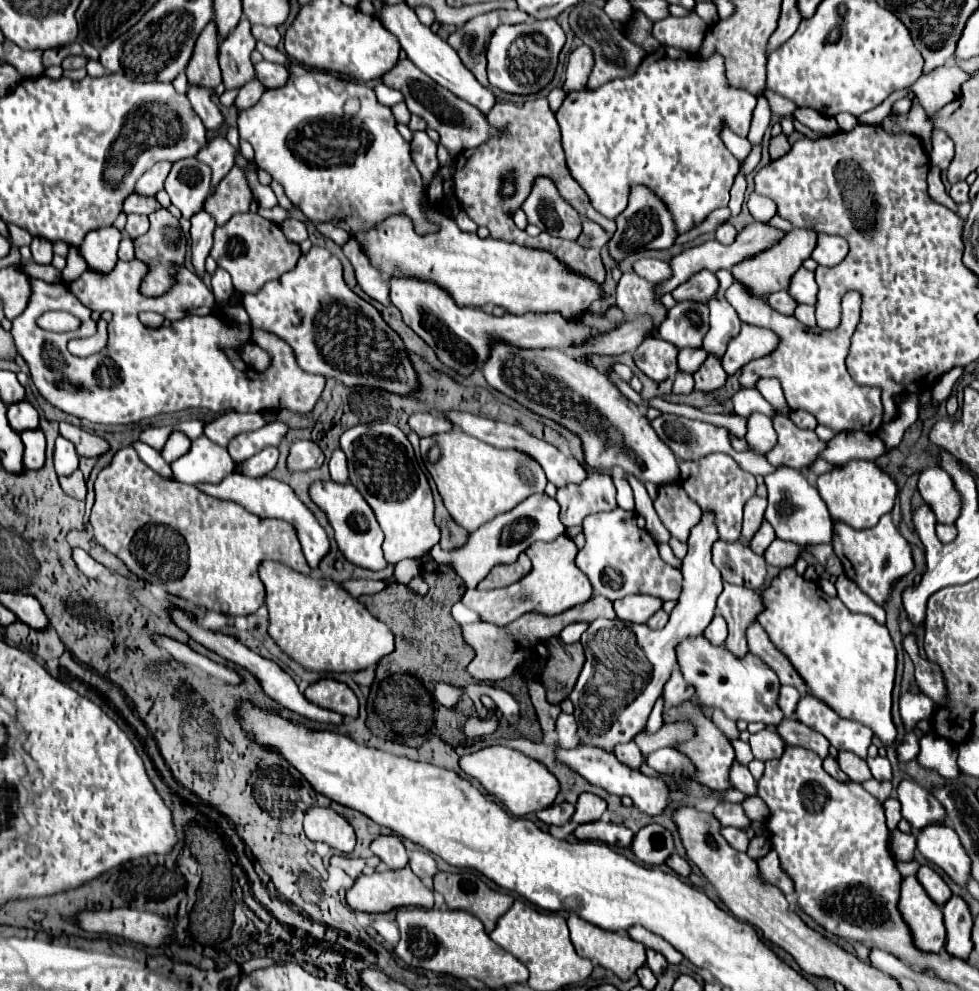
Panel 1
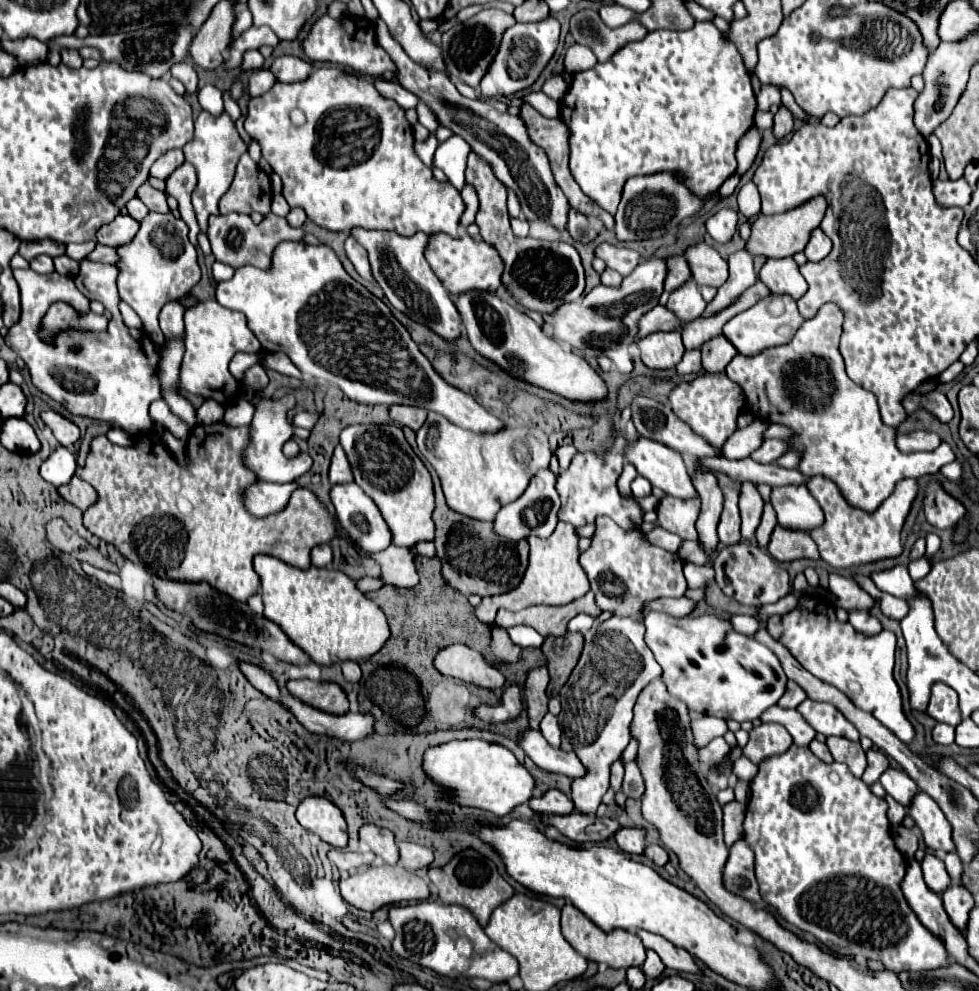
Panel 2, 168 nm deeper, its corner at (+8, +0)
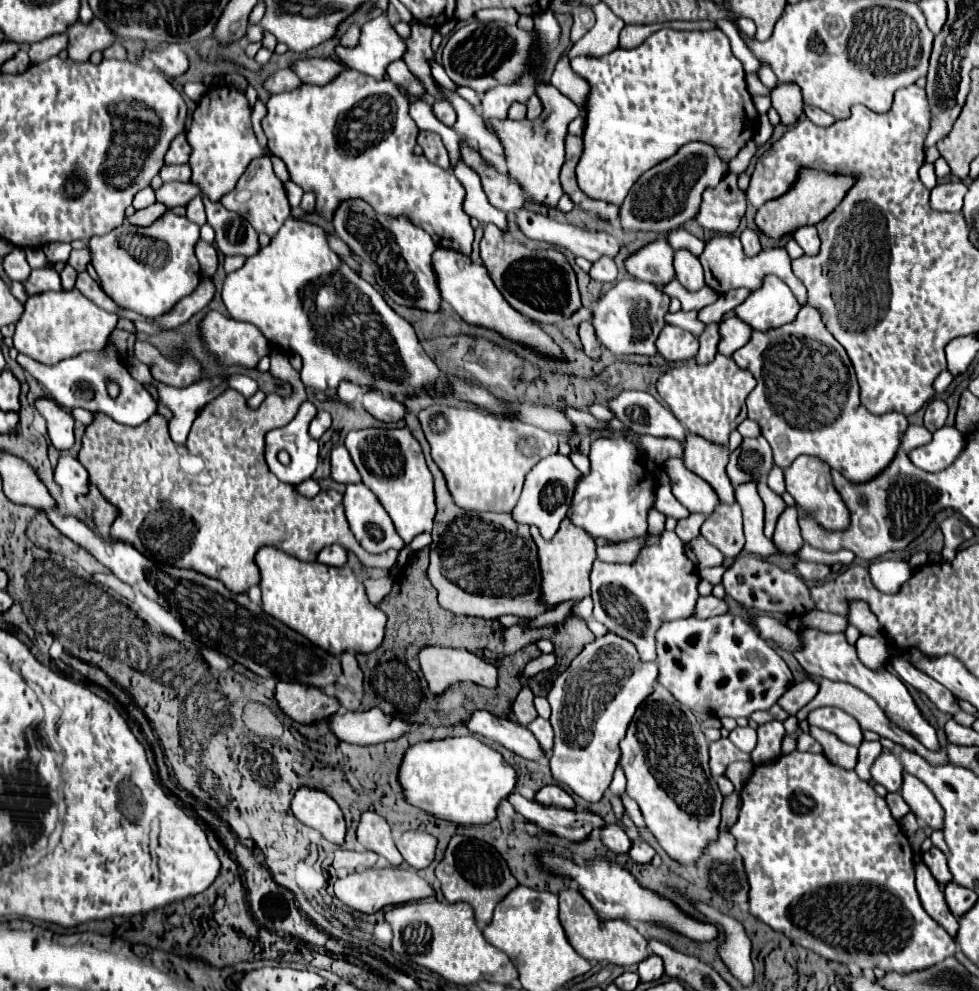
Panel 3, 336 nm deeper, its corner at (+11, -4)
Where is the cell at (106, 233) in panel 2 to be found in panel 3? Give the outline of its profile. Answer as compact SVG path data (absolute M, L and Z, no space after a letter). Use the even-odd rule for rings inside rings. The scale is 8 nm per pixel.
M154 202L152 206L144 208L144 210L136 210L128 220L130 224L138 224L138 226L150 226L152 222L156 222L164 212L168 212L168 208L162 202Z

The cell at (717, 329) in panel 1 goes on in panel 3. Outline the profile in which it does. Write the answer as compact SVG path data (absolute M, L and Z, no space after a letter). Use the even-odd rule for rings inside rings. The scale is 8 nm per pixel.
M746 228L742 234L740 234L740 240L744 244L744 252L746 254L758 254L762 250L760 246L760 232L758 230L752 230L752 228Z

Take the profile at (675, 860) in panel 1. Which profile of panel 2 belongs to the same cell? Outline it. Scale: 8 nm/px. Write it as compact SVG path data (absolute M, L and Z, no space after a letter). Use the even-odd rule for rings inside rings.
M649 844L649 846L645 848L645 856L647 856L649 860L653 860L657 866L665 866L665 864L669 862L667 852L665 852L659 844Z

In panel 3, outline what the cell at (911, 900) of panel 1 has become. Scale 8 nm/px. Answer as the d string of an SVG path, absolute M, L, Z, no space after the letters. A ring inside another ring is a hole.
M924 862L916 864L916 890L920 894L924 910L950 934L954 936L958 930L958 920L950 912L946 900L944 900L944 890L936 882L936 878L930 874L928 866Z

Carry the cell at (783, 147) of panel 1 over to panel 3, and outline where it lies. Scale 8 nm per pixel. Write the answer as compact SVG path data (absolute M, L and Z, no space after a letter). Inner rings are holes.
M792 82L790 84L778 84L770 92L770 96L772 96L772 106L780 114L782 124L786 124L786 126L796 124L796 120L802 116L802 106L804 106L800 88Z

